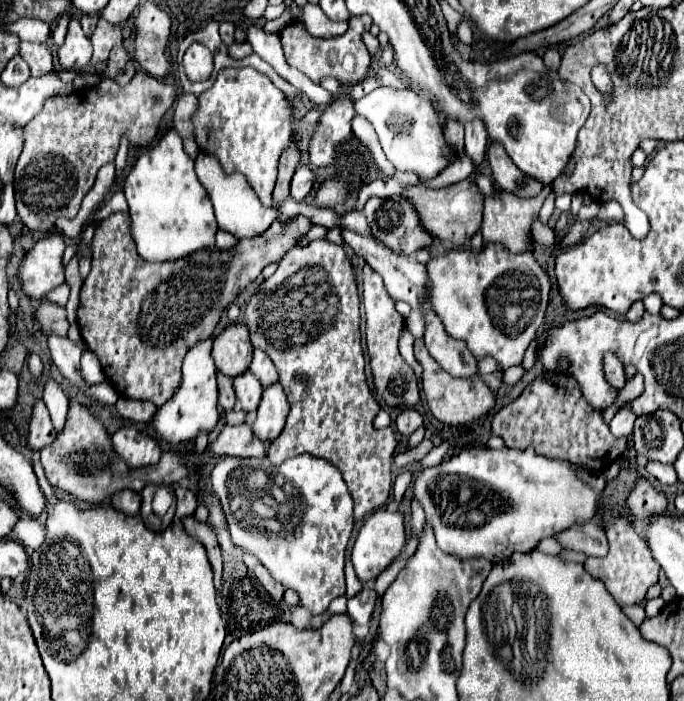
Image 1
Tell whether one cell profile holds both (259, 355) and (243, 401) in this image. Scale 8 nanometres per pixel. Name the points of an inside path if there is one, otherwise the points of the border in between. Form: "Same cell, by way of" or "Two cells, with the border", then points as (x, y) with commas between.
Two cells, with the border (249, 370), (258, 378), (258, 381), (260, 381), (260, 383), (262, 384), (263, 390)

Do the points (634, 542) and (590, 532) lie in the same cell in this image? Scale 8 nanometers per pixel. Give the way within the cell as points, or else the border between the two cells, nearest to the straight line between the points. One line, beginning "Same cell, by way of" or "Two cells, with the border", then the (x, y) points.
Two cells, with the border (587, 556), (605, 557), (609, 551), (609, 545), (604, 530), (593, 520)

